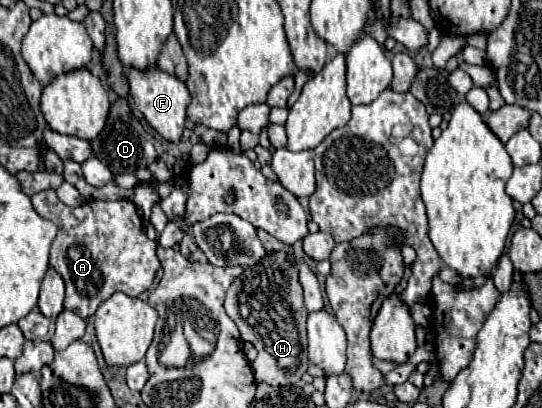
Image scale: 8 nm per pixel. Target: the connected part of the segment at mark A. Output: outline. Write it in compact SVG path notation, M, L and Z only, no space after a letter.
M50 189L32 195L32 205L42 219L48 219L58 227L58 235L50 249L50 265L66 283L64 309L86 319L116 291L140 297L152 287L156 271L160 269L156 257L158 243L146 237L142 219L130 199L86 201L78 207L68 207Z

